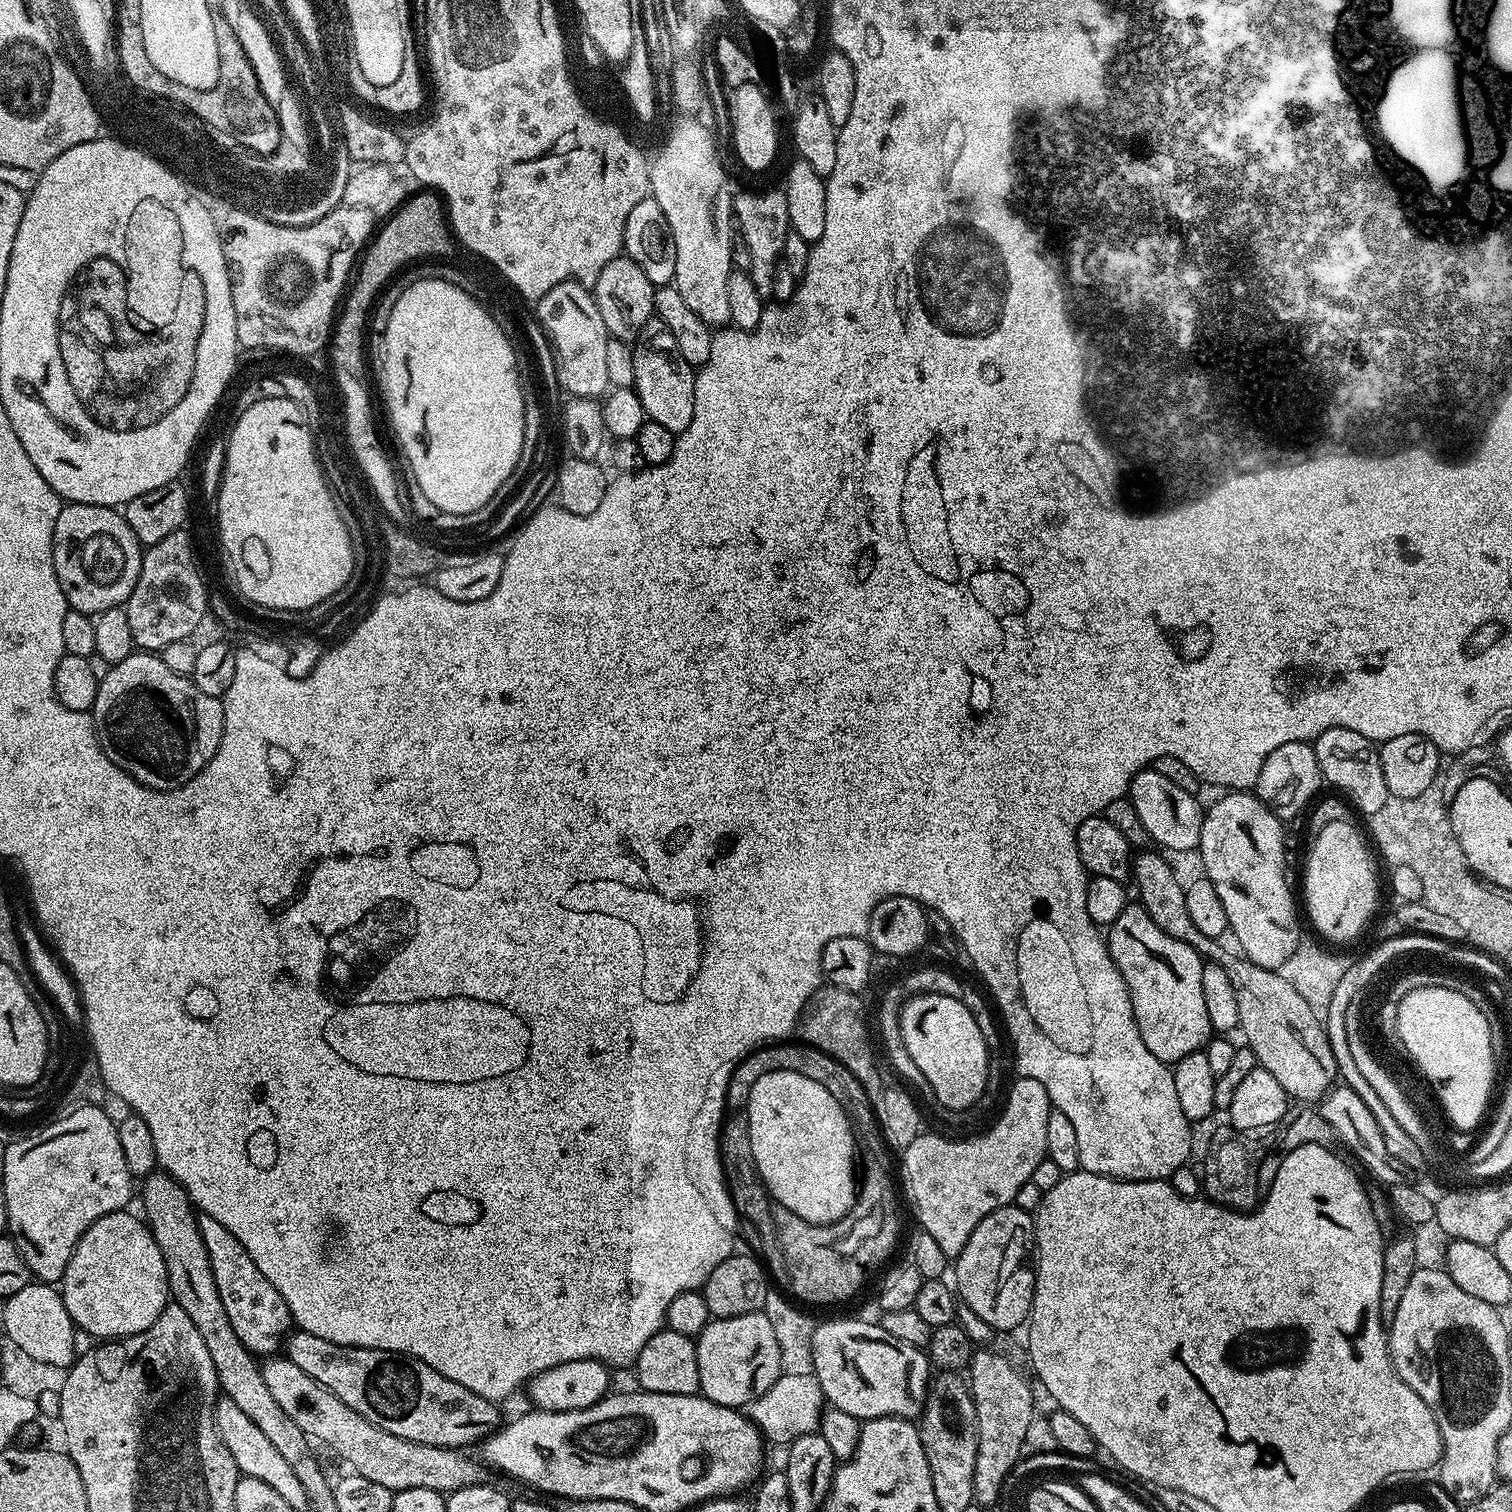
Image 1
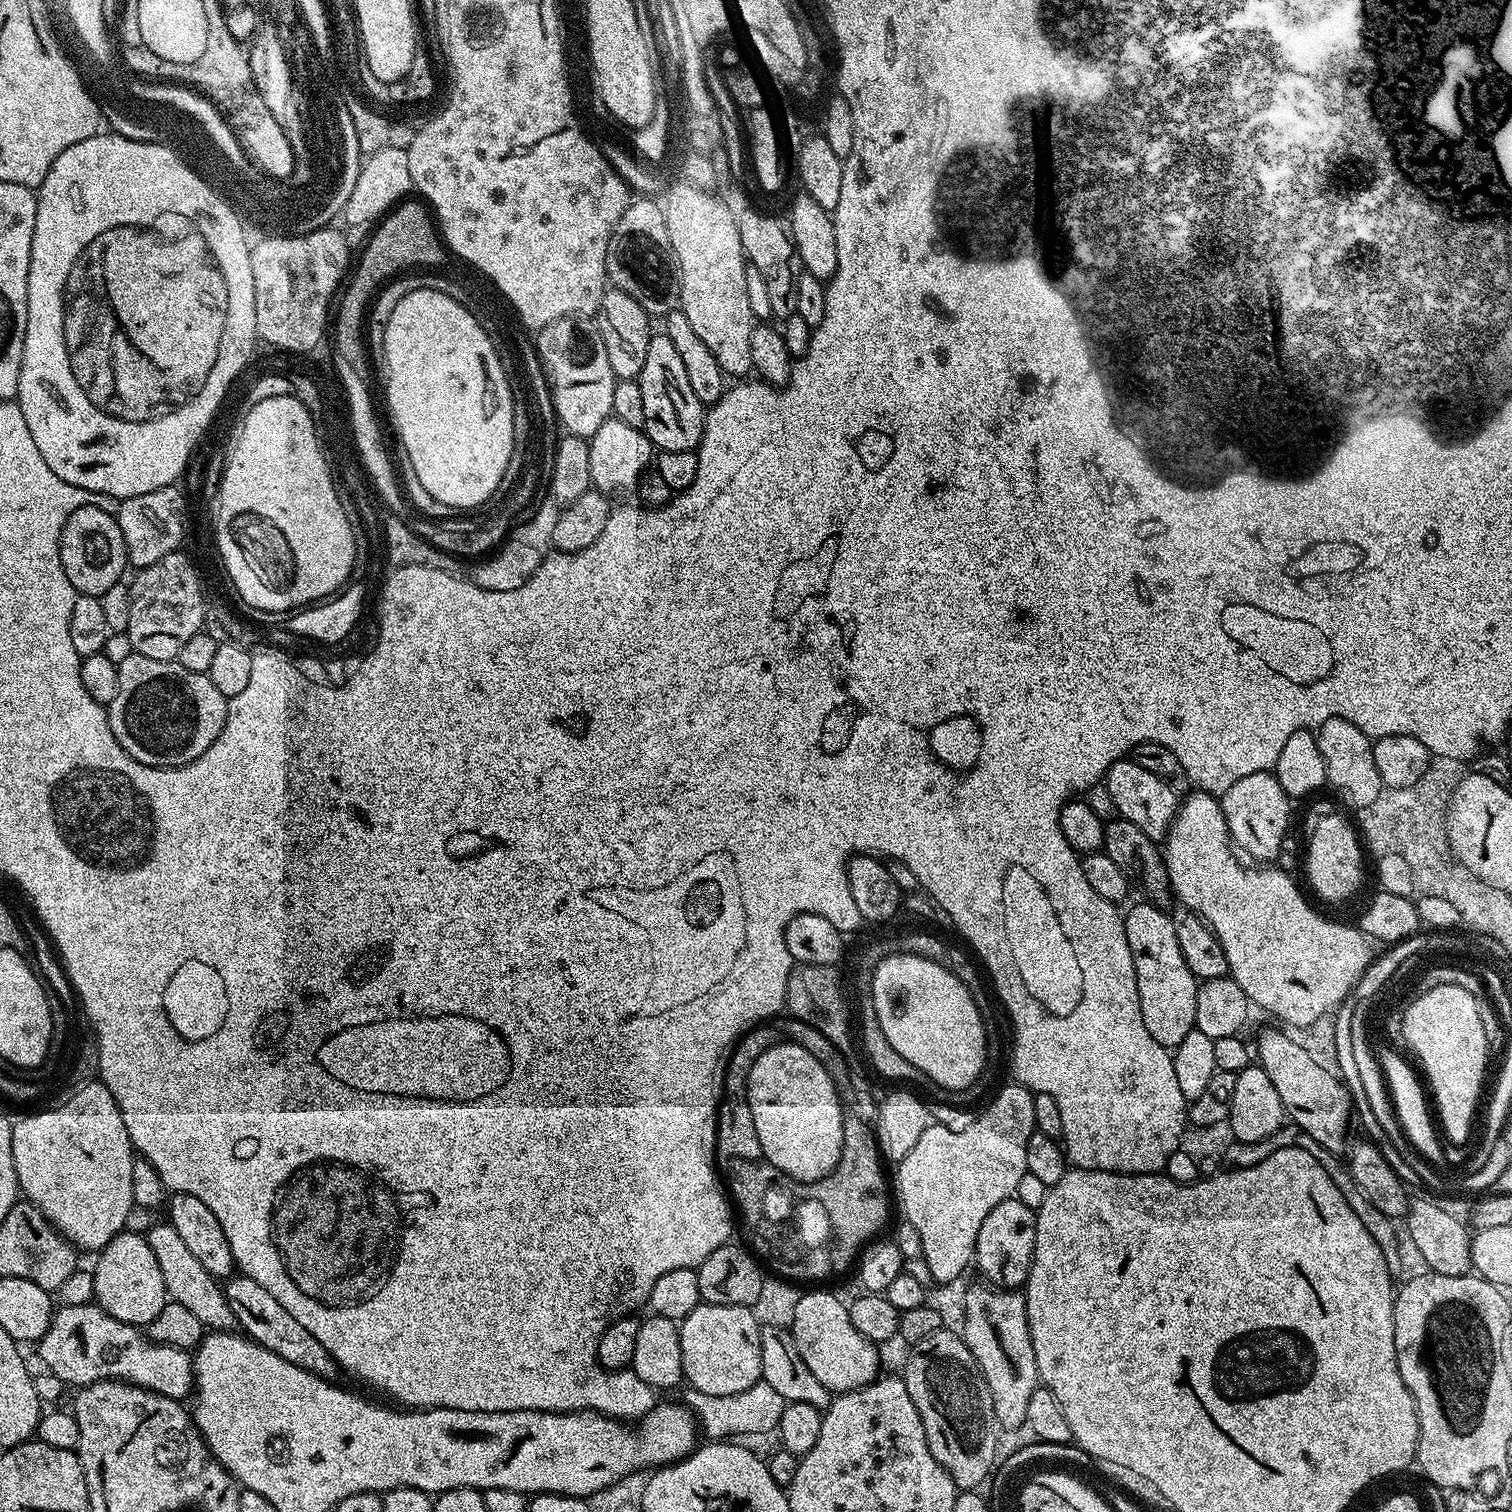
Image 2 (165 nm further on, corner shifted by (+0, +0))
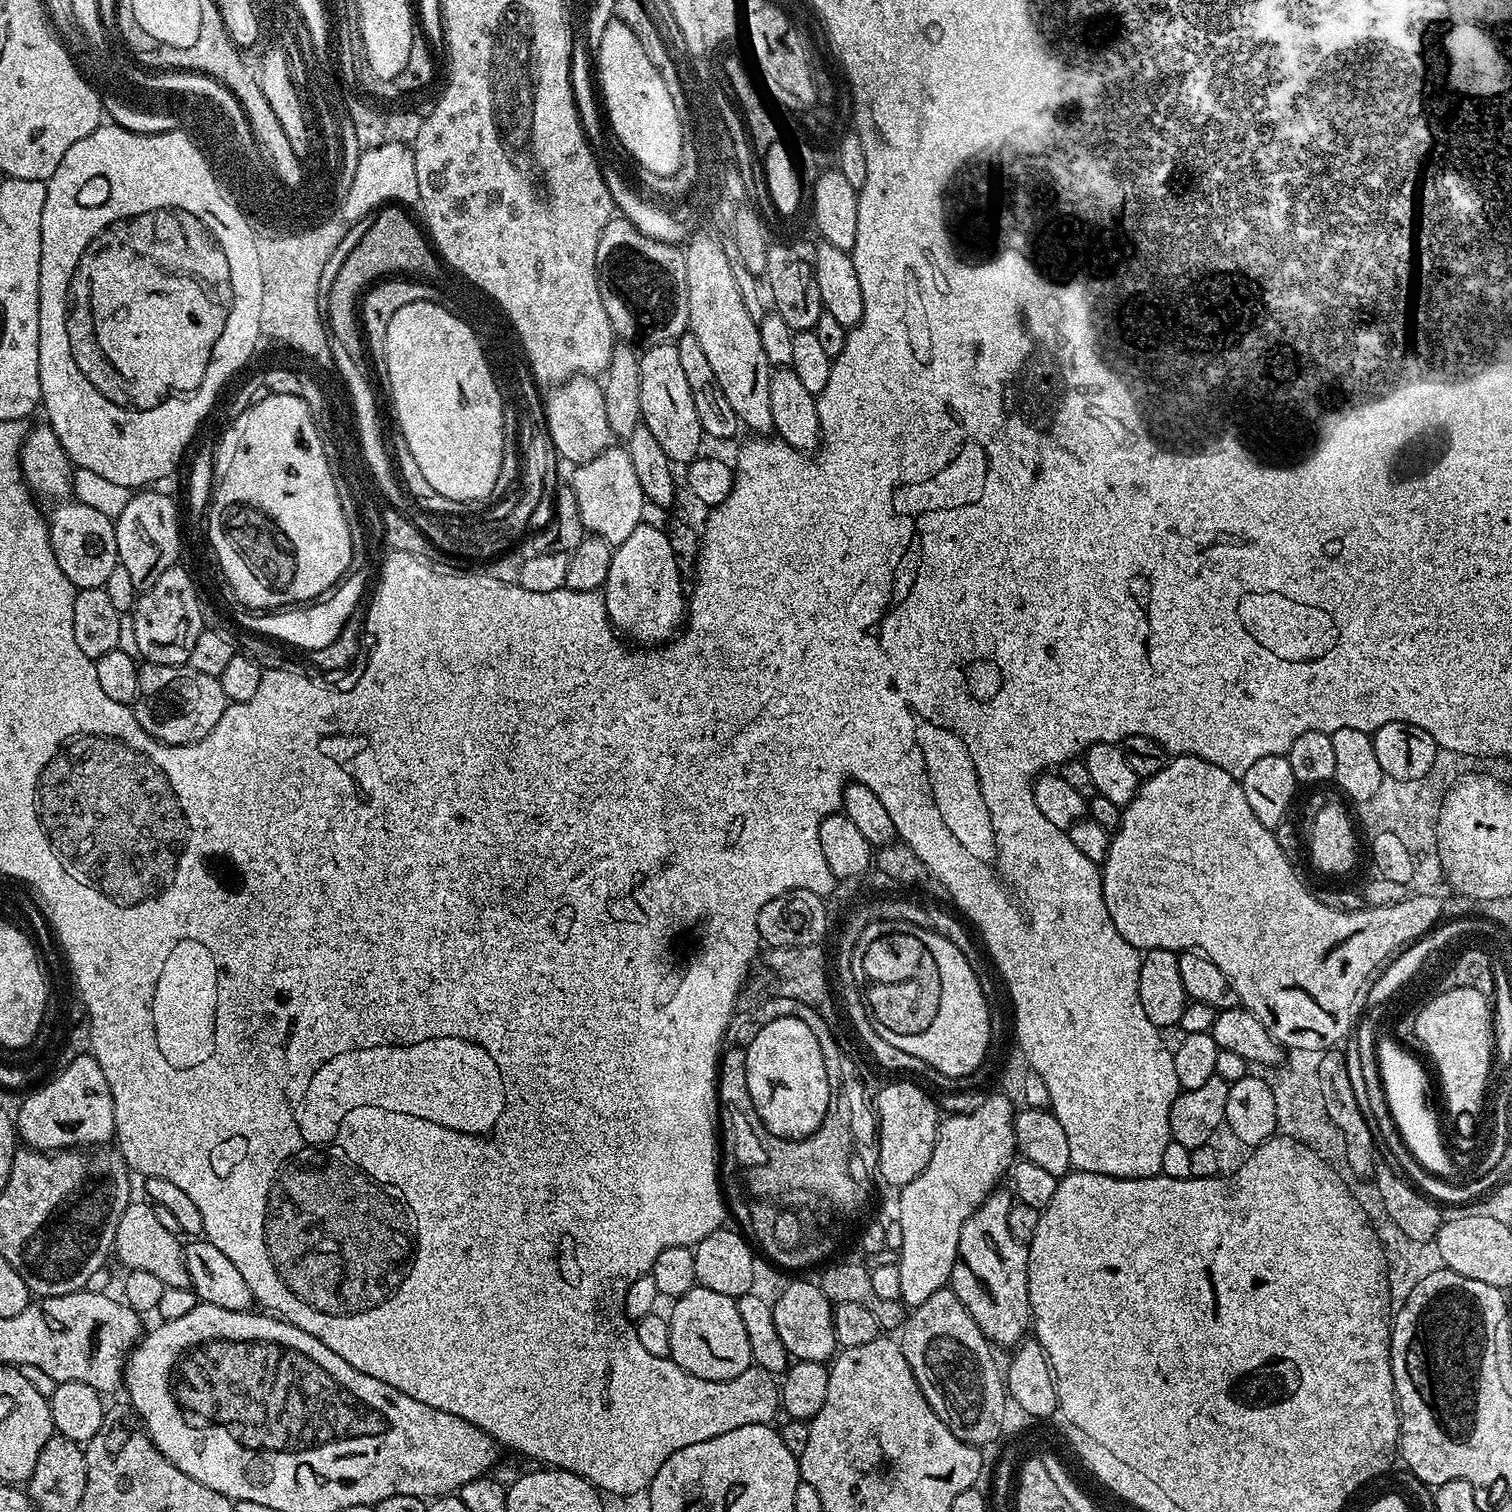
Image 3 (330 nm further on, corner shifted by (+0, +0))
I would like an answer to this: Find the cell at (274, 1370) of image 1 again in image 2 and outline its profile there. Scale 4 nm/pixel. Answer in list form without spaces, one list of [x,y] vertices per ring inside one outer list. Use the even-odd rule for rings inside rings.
[[[167,1222],[156,1224],[146,1232],[150,1242],[150,1250],[154,1250],[154,1258],[158,1258],[158,1266],[162,1270],[162,1282],[166,1282],[168,1300],[178,1306],[186,1306],[198,1317],[205,1329],[213,1332],[231,1332],[237,1327],[234,1310],[230,1310],[230,1302],[226,1302],[224,1289],[217,1277],[211,1276],[198,1262],[198,1257],[184,1245],[182,1237],[174,1226]],[[217,1284],[217,1285],[216,1285]]]

